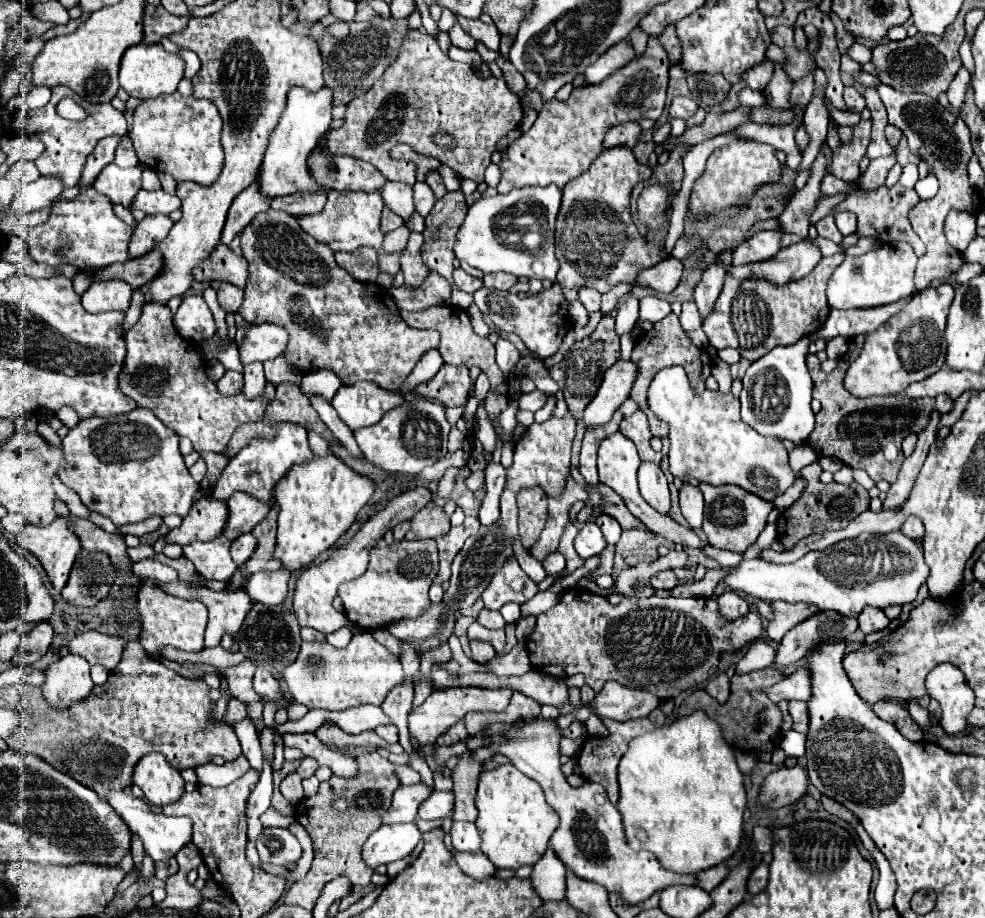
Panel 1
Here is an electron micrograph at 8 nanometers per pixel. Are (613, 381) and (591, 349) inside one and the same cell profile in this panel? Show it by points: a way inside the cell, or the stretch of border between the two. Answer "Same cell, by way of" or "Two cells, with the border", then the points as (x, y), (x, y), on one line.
Two cells, with the border (581, 419), (586, 405), (596, 396), (604, 380), (604, 373), (621, 358)

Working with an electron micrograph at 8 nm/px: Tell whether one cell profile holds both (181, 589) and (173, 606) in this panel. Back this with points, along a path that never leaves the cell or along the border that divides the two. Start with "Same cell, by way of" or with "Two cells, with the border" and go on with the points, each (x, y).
Two cells, with the border (152, 582), (174, 597), (203, 602), (208, 610), (205, 648)

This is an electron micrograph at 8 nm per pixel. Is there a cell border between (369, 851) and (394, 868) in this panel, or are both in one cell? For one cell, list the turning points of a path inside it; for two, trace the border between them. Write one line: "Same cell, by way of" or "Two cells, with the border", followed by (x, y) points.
Two cells, with the border (387, 866), (388, 863), (404, 859), (404, 857), (412, 853), (412, 851), (414, 851), (414, 848), (418, 845), (418, 843), (421, 840), (423, 840)

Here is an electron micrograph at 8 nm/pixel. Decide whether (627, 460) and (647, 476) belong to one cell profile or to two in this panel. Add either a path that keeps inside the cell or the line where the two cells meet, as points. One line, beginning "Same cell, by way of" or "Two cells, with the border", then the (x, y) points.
Two cells, with the border (641, 461), (637, 472), (640, 495), (656, 511), (669, 514)

